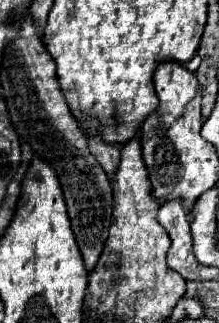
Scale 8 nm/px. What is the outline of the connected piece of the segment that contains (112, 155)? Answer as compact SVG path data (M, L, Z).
M87 135L89 139L89 149L91 149L91 155L103 165L105 173L109 175L109 179L115 177L115 171L119 167L119 161L121 161L121 153L119 153L119 147L117 145L107 145L101 141L101 137L97 135Z

